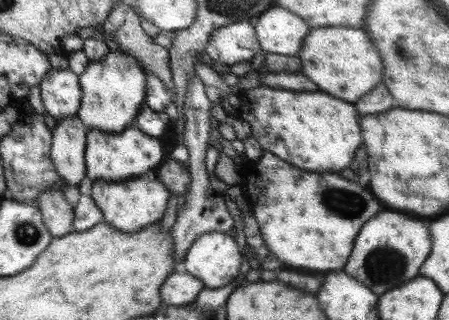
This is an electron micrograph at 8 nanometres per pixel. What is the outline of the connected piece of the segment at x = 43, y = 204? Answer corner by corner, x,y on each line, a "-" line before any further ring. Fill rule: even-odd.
45,190
36,199
42,222
52,238
59,238
74,231
74,208
71,208
63,192
59,190

